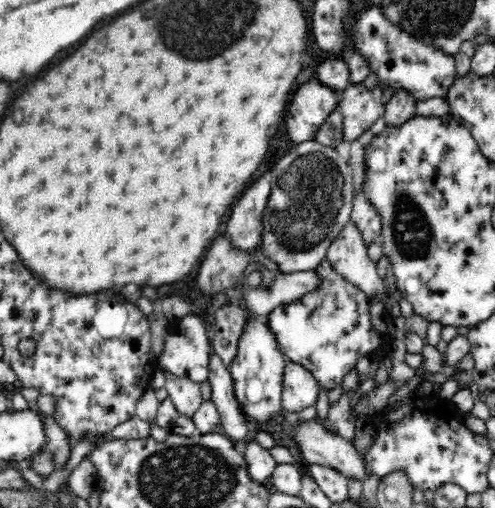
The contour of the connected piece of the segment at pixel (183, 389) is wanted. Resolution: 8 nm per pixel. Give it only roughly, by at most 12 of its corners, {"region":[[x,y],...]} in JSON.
{"region":[[165,371],[164,388],[179,414],[192,417],[204,401],[197,383]]}

